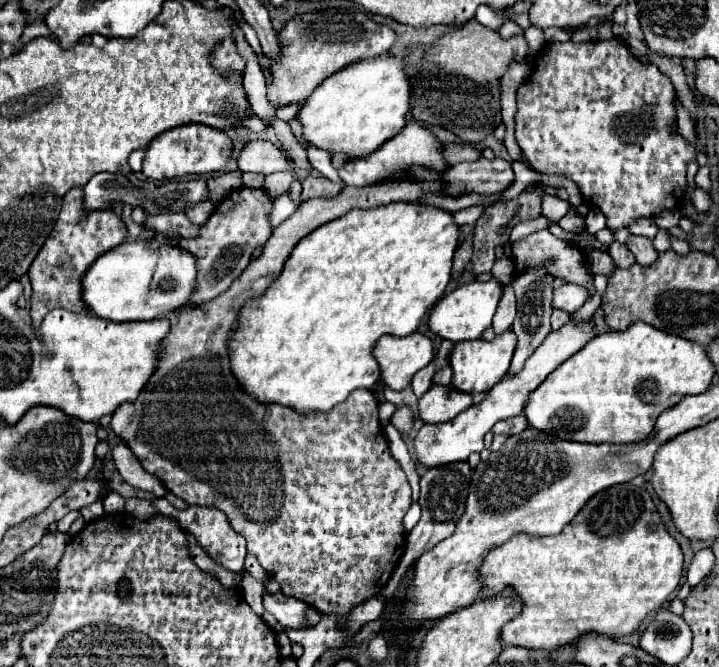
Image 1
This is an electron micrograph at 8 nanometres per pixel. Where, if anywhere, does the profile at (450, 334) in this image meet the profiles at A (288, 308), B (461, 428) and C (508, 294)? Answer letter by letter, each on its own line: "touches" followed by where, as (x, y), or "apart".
A: touches (433, 307)
B: apart
C: touches (497, 305)

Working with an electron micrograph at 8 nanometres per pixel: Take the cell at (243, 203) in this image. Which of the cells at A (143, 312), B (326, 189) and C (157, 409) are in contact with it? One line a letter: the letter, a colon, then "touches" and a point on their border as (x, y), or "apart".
A: touches (196, 271)
B: apart
C: touches (223, 291)

